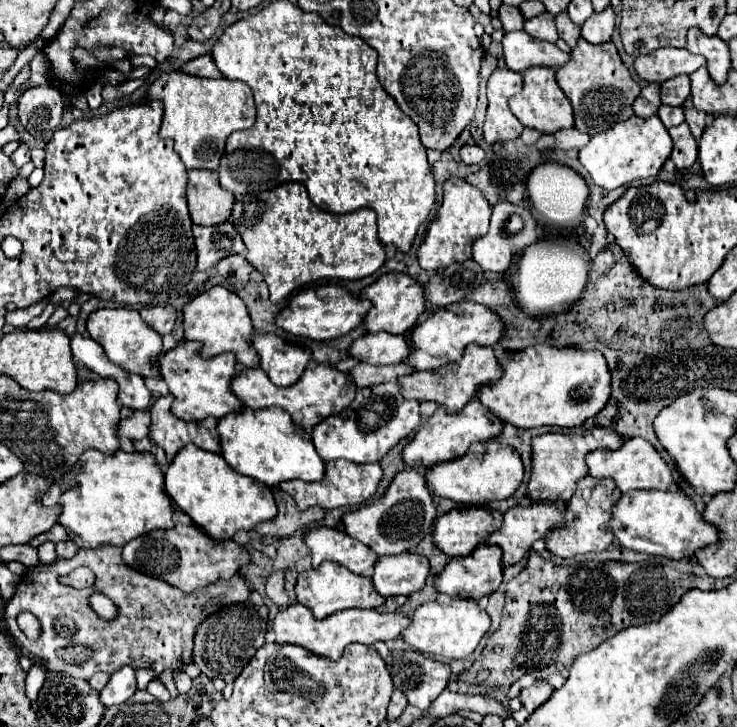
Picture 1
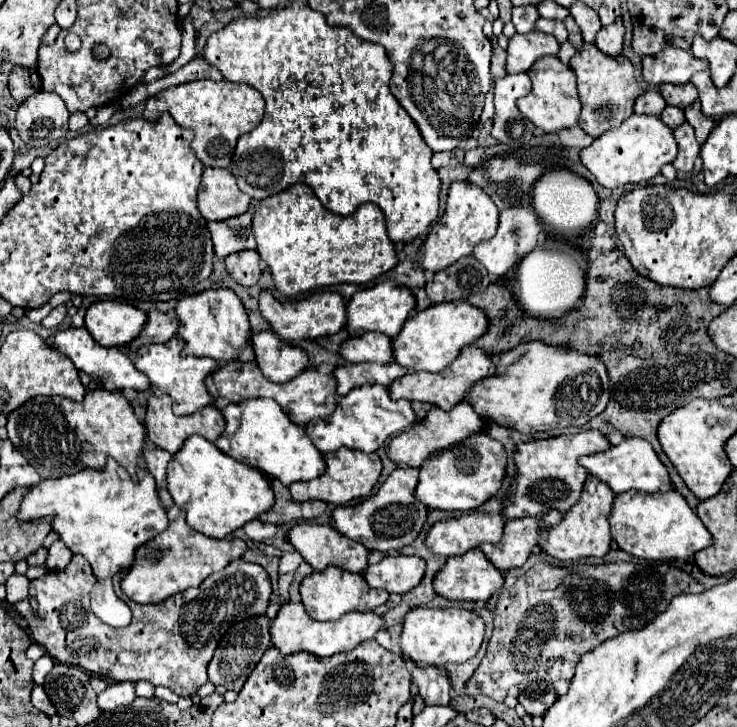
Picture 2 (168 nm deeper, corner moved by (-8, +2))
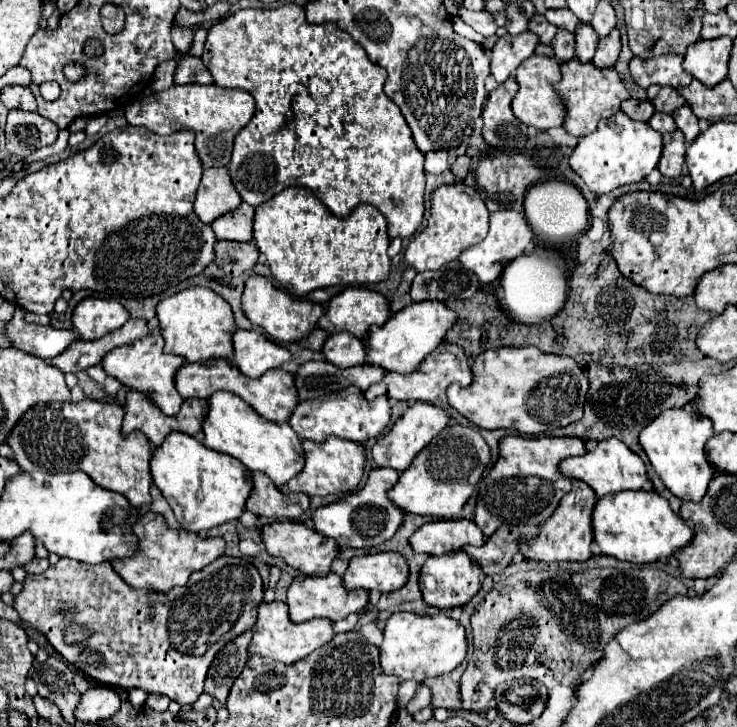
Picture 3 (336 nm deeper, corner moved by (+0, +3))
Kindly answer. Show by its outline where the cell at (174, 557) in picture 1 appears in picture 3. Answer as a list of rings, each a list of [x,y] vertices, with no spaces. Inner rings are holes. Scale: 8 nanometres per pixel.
[[[150,510],[138,518],[138,522],[132,526],[132,532],[138,538],[136,554],[130,558],[112,560],[112,566],[124,578],[124,582],[134,588],[168,592],[174,586],[184,586],[192,572],[222,556],[226,548],[226,542],[222,538],[208,538],[186,530],[170,530],[164,518]]]

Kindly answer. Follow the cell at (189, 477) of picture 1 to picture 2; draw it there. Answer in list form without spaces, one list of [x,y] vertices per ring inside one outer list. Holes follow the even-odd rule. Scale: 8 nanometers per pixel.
[[[196,435],[186,439],[184,447],[170,461],[168,491],[174,503],[186,511],[188,525],[214,539],[228,537],[248,521],[258,519],[260,511],[268,511],[268,507],[272,507],[270,479],[262,475],[262,471],[256,471],[246,463],[238,463],[224,455],[214,443]]]

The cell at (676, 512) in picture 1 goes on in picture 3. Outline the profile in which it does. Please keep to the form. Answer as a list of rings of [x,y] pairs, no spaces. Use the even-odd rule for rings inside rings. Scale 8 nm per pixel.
[[[654,490],[620,492],[608,494],[608,498],[598,498],[592,510],[592,534],[602,554],[634,564],[648,564],[672,556],[692,540],[692,528],[672,512],[668,500]]]

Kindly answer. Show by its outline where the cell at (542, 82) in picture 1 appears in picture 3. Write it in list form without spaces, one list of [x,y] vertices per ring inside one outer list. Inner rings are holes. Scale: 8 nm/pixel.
[[[532,54],[524,60],[524,64],[516,70],[516,82],[518,82],[518,94],[512,100],[512,112],[514,116],[524,122],[526,126],[534,126],[538,130],[548,130],[554,126],[562,126],[564,122],[564,106],[554,90],[554,84],[560,82],[560,64],[552,56],[538,56]]]

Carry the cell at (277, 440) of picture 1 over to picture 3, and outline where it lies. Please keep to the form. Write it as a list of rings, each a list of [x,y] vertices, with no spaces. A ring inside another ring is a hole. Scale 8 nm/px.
[[[220,390],[212,394],[212,398],[208,398],[208,414],[204,418],[202,434],[204,446],[240,460],[252,472],[258,470],[268,474],[268,478],[272,478],[276,486],[286,484],[290,478],[296,476],[296,472],[304,468],[302,440],[290,428],[290,424],[288,422],[276,424],[268,422],[266,418],[260,418],[258,414],[254,414],[252,406],[248,406],[242,398],[236,398],[236,394]]]

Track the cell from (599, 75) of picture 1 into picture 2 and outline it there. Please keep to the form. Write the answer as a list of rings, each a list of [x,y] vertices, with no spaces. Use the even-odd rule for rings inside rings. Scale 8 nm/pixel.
[[[584,43],[582,51],[578,51],[570,59],[570,67],[578,77],[578,95],[582,101],[580,127],[590,137],[600,137],[612,127],[618,127],[624,119],[634,113],[634,101],[644,93],[644,89],[634,79],[634,67],[624,55],[604,55],[594,43]]]

